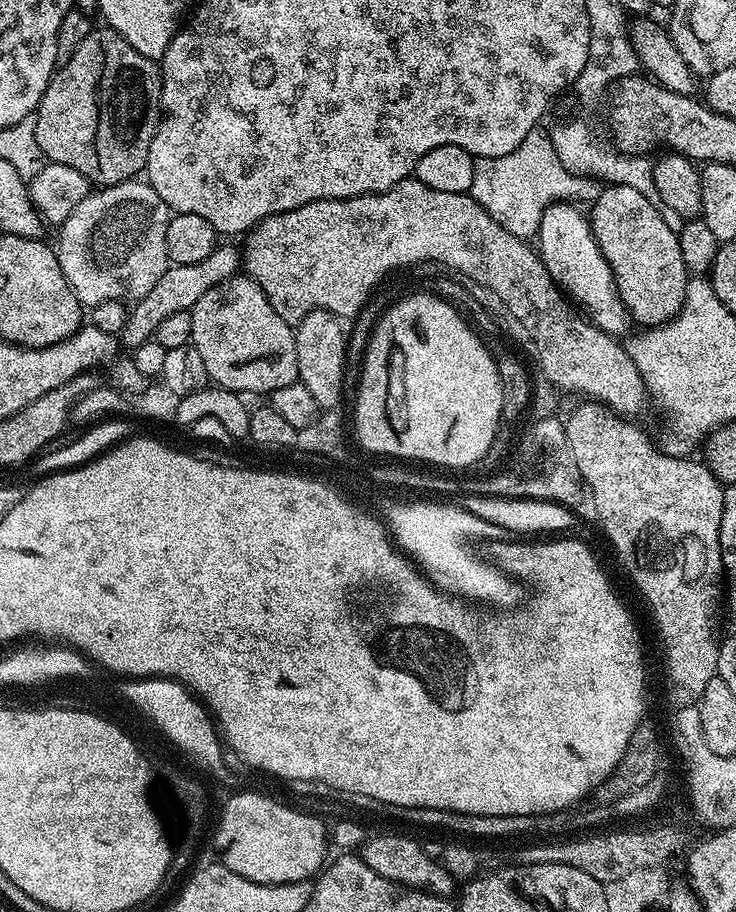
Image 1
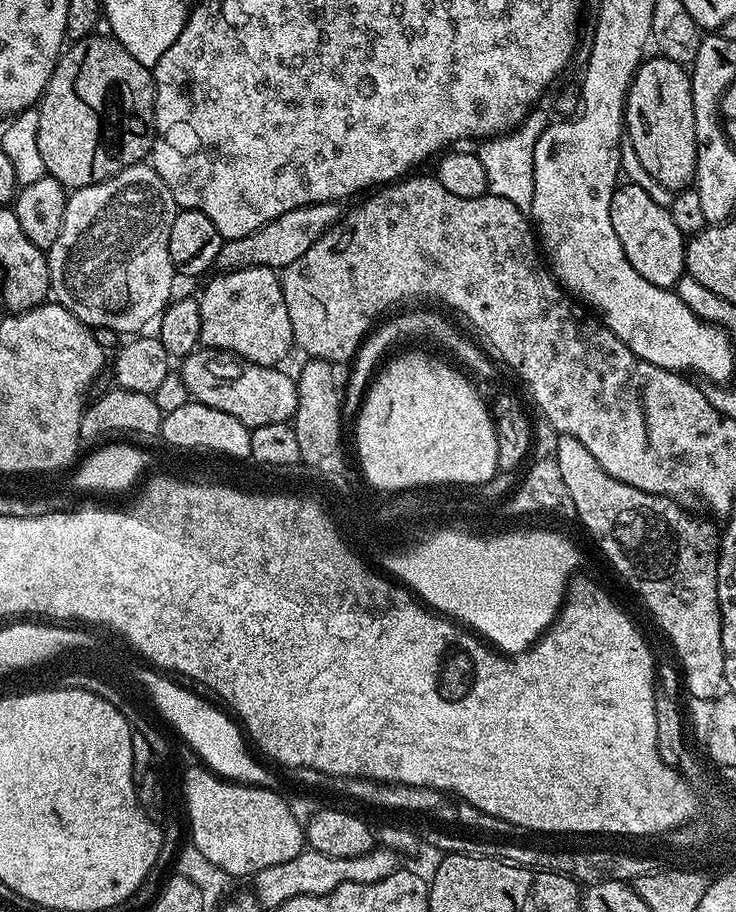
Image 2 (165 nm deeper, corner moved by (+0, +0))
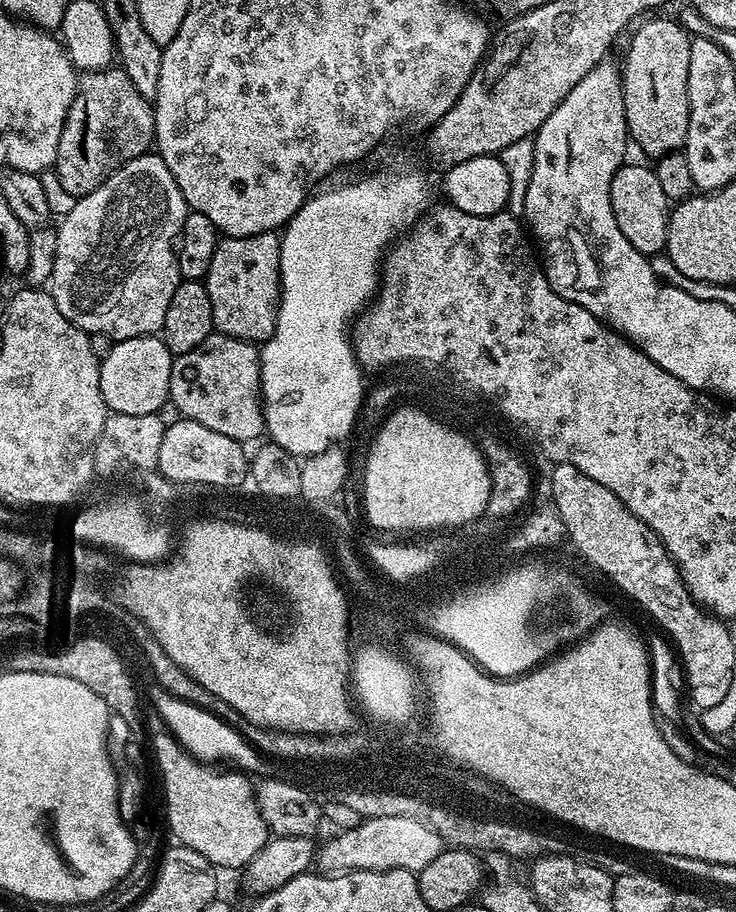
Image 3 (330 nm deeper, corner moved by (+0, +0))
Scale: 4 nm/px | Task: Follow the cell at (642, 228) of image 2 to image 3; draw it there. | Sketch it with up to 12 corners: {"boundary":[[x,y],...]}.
{"boundary":[[625,162],[610,206],[646,257],[668,247],[670,202],[655,171]]}

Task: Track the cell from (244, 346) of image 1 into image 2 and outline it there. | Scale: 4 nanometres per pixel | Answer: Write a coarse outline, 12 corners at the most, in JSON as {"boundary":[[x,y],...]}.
{"boundary":[[275,268],[199,293],[200,343],[255,364],[293,351]]}

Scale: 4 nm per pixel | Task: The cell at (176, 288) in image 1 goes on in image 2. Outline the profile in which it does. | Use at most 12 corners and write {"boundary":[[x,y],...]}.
{"boundary":[[339,203],[289,210],[224,240],[219,267],[298,262],[342,215]]}

